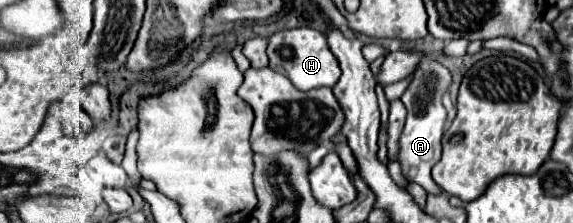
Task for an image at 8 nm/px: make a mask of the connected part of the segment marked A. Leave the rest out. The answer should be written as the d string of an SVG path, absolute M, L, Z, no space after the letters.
M425 58L419 64L419 68L415 70L415 76L413 76L409 88L401 96L401 100L407 108L407 122L405 122L405 128L399 136L399 154L397 154L399 164L403 168L403 176L409 182L423 186L429 194L441 194L443 192L437 186L437 182L433 180L431 168L441 158L441 136L443 136L445 122L447 122L447 110L441 104L441 94L449 88L449 84L451 84L449 70L441 62Z

